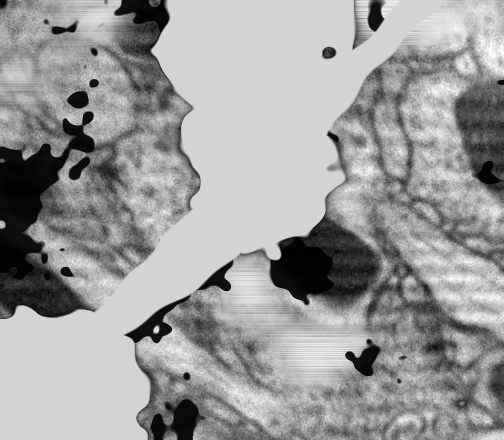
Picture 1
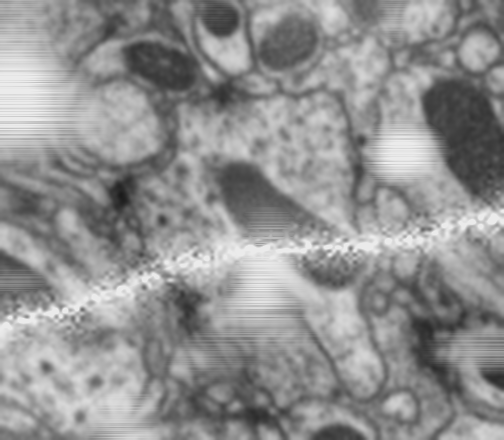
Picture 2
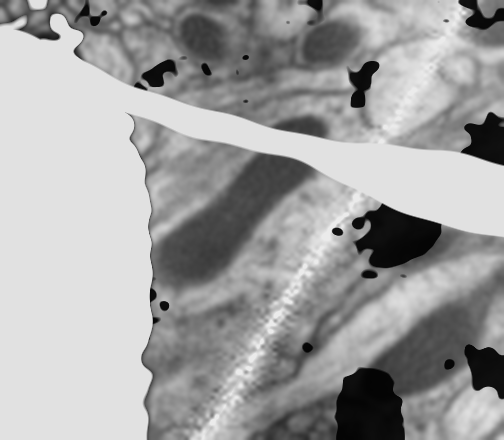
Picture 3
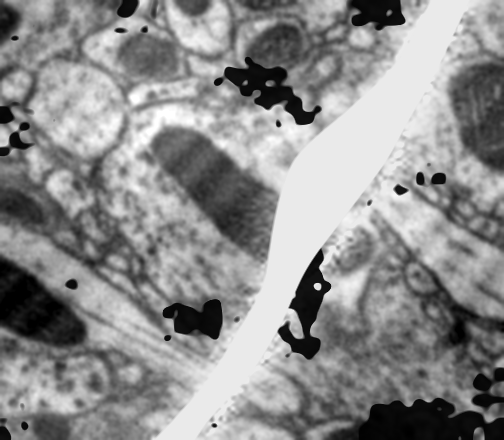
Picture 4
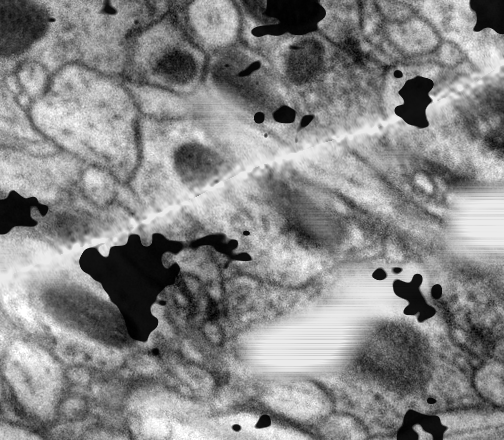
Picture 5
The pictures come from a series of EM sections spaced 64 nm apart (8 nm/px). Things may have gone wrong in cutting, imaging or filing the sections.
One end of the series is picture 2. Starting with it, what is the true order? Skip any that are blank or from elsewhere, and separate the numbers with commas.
2, 1, 4, 3, 5

